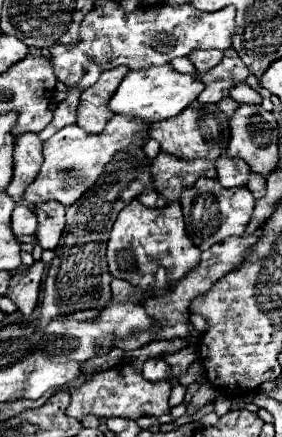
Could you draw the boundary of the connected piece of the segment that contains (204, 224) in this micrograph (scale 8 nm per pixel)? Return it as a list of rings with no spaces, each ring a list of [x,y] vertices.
[[[200,178],[192,188],[186,188],[180,198],[180,206],[184,212],[186,222],[186,234],[190,234],[190,240],[200,250],[208,250],[210,246],[224,242],[230,236],[242,236],[252,210],[254,210],[254,196],[248,188],[232,188],[224,190],[220,182],[210,178]]]

